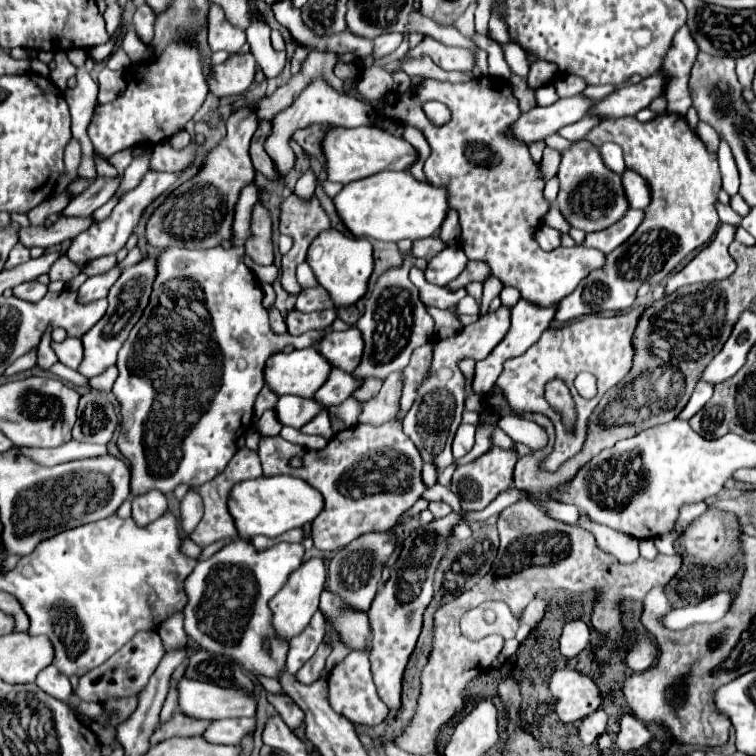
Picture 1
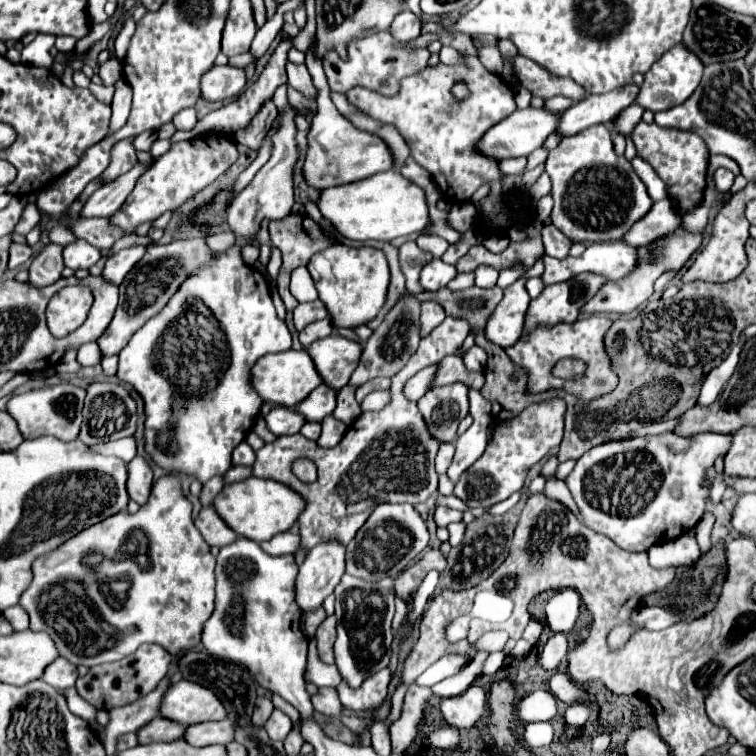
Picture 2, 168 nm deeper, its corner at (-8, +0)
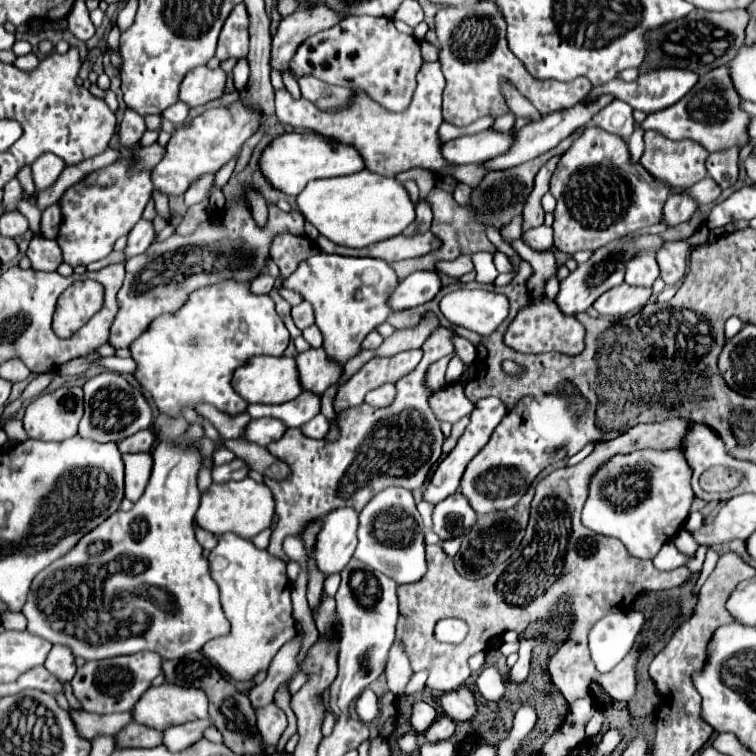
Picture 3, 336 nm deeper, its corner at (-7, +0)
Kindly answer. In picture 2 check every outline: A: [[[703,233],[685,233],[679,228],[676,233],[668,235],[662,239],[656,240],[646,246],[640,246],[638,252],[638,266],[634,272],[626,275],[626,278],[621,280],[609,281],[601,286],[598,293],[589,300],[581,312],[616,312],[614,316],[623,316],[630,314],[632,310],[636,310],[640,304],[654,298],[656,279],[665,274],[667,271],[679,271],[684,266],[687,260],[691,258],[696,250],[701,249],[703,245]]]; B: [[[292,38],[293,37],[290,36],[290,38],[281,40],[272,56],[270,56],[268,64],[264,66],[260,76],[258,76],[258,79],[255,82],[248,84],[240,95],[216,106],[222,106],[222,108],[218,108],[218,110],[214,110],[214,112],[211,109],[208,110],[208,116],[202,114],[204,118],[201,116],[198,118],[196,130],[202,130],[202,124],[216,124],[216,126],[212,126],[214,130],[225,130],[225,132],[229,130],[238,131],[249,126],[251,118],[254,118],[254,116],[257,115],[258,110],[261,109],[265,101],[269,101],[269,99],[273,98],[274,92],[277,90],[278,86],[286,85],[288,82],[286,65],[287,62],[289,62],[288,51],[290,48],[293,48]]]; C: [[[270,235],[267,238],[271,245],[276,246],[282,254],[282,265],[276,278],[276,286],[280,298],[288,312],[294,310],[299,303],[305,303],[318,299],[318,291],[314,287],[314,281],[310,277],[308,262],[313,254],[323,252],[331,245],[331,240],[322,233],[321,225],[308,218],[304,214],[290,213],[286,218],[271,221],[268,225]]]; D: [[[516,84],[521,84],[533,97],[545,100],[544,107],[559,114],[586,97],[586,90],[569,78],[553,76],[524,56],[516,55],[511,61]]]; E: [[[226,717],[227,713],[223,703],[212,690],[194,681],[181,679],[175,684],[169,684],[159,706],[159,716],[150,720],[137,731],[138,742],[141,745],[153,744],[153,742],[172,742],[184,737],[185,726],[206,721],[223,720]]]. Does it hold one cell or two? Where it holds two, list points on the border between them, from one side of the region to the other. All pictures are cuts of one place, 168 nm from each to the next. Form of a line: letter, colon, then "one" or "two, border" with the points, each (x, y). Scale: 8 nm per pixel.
A: one
B: one
C: two, border (306, 267), (304, 265), (298, 266), (290, 274), (288, 282), (289, 292), (299, 302)
D: two, border (545, 100), (553, 95), (565, 95), (574, 102)
E: two, border (159, 716), (161, 715), (184, 726)

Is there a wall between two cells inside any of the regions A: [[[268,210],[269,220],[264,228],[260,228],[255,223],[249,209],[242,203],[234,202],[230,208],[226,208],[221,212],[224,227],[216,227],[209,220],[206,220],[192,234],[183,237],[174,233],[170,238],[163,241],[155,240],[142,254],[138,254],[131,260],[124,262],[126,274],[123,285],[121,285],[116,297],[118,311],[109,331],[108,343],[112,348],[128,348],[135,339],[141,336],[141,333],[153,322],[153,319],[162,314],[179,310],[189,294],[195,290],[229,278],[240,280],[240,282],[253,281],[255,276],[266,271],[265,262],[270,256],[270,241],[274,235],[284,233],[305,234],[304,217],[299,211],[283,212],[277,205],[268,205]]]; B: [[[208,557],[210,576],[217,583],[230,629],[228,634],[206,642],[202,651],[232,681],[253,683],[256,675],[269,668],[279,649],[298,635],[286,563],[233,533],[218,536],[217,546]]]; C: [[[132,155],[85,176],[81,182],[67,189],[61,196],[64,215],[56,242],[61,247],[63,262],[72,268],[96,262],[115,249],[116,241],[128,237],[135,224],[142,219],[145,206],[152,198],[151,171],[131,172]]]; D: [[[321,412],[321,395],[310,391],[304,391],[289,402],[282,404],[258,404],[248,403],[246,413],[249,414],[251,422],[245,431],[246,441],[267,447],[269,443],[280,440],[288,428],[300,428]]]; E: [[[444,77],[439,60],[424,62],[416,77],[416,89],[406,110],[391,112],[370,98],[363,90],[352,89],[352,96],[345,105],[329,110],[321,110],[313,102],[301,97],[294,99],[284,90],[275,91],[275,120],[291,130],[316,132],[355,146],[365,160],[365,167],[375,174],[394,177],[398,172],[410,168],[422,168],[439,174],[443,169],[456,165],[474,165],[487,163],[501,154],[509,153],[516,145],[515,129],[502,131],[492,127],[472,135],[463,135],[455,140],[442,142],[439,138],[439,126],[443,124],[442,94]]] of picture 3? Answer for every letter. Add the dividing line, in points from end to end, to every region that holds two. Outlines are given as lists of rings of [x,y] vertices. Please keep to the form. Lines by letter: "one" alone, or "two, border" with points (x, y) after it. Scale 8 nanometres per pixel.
A: one
B: one
C: one
D: two, border (252, 419), (270, 416), (280, 419), (288, 427)
E: two, border (444, 143), (441, 146), (440, 152), (448, 161), (456, 164)

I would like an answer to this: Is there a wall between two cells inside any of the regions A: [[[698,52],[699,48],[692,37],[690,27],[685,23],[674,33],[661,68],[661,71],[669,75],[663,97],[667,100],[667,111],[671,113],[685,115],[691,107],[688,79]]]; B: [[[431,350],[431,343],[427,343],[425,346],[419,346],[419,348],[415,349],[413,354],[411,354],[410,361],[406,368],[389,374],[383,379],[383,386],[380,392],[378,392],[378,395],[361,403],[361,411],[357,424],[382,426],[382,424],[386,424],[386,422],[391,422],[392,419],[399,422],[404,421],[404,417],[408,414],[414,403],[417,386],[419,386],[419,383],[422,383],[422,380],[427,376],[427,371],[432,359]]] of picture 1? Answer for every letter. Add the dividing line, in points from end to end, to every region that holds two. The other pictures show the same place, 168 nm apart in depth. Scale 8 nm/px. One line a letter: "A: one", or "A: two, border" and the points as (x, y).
A: one
B: two, border (401, 371), (400, 394), (395, 418)

